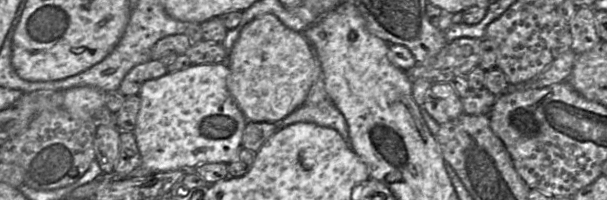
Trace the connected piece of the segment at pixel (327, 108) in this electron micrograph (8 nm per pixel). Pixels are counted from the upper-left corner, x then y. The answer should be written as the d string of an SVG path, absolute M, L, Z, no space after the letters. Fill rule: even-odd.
M331 100L323 101L316 106L302 104L284 119L274 123L276 130L297 122L309 122L319 126L335 129L345 142L350 145L349 130L345 117Z

